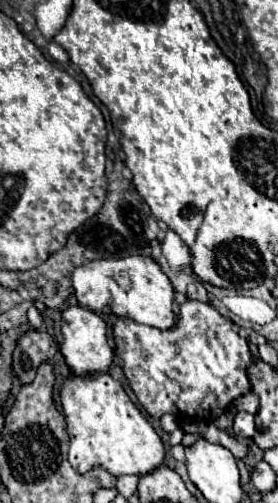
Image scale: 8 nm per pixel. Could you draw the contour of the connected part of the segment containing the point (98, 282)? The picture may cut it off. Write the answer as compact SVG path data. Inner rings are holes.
M127 256L127 258L101 258L89 264L77 266L71 274L75 296L83 308L101 314L115 314L131 318L135 322L167 330L175 324L173 310L173 286L161 272L159 264L149 256Z

